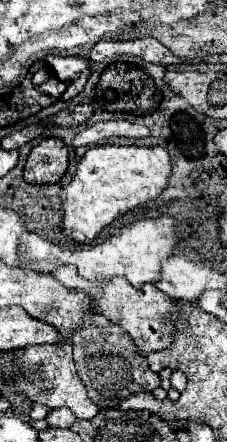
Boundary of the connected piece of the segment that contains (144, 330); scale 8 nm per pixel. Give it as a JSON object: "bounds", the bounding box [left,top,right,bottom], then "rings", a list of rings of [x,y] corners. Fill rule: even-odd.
{"bounds":[51,265,179,355],"rings":[[[61,265],[51,275],[63,287],[73,289],[73,291],[83,291],[83,293],[91,295],[91,303],[95,305],[95,311],[105,313],[107,317],[111,317],[111,321],[115,321],[117,325],[121,325],[133,337],[137,349],[143,355],[147,355],[151,351],[165,349],[165,347],[171,345],[171,341],[173,341],[173,327],[171,327],[169,321],[163,321],[163,319],[169,317],[171,313],[175,313],[179,307],[165,293],[159,293],[159,289],[155,285],[147,283],[147,285],[135,289],[123,277],[111,277],[105,283],[95,283],[95,281],[87,281],[87,279],[79,277],[77,269],[73,265]]]}

